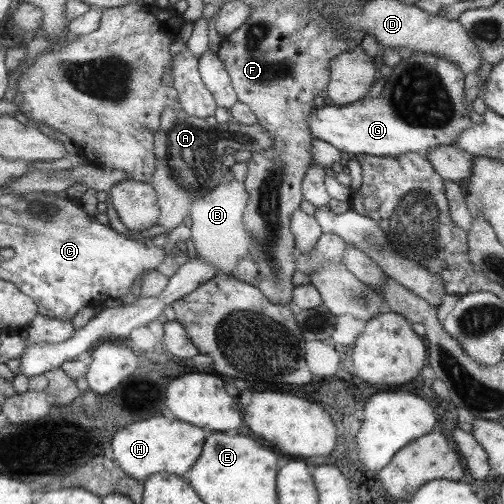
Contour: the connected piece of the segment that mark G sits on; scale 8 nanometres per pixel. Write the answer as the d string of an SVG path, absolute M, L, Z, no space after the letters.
M413 53L409 59L390 68L381 95L363 99L345 106L323 105L312 110L307 120L314 138L327 142L347 157L370 155L373 157L396 158L406 153L427 156L427 151L437 146L450 146L459 134L472 126L467 118L467 108L463 102L463 72L451 60L423 53Z

